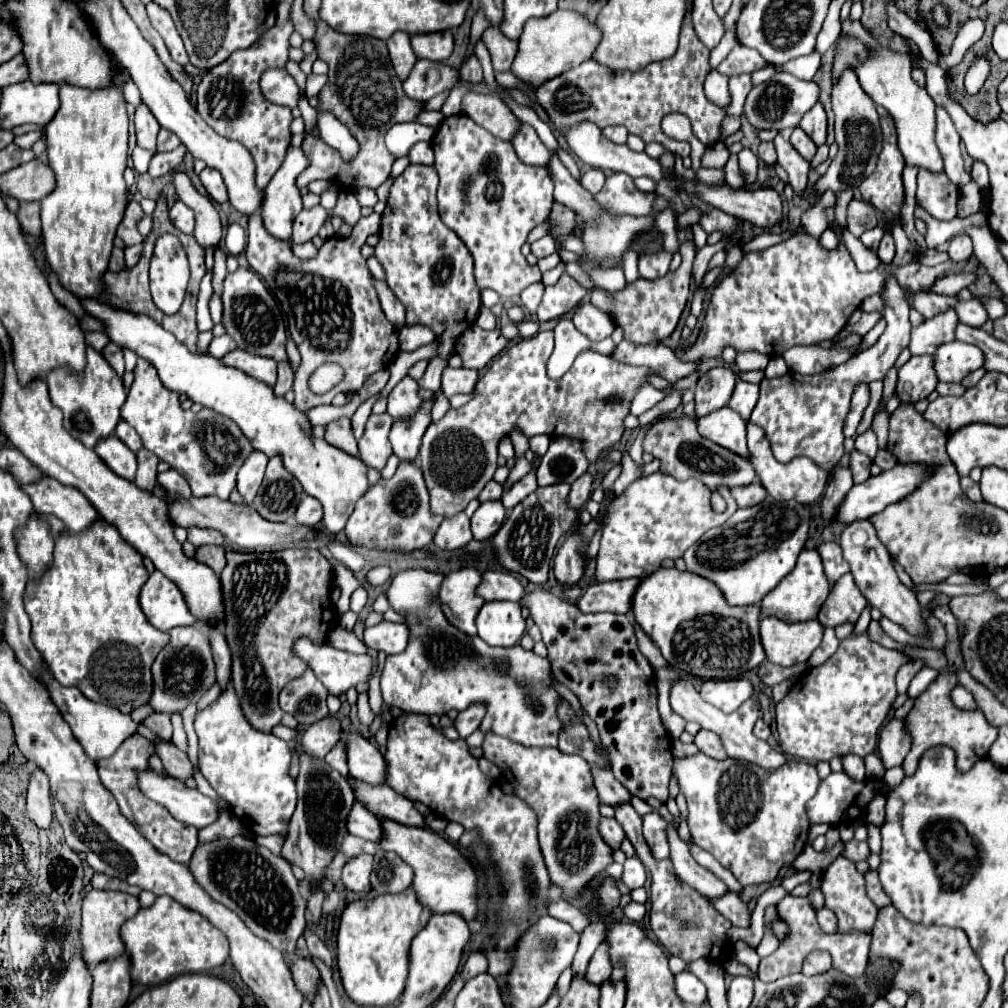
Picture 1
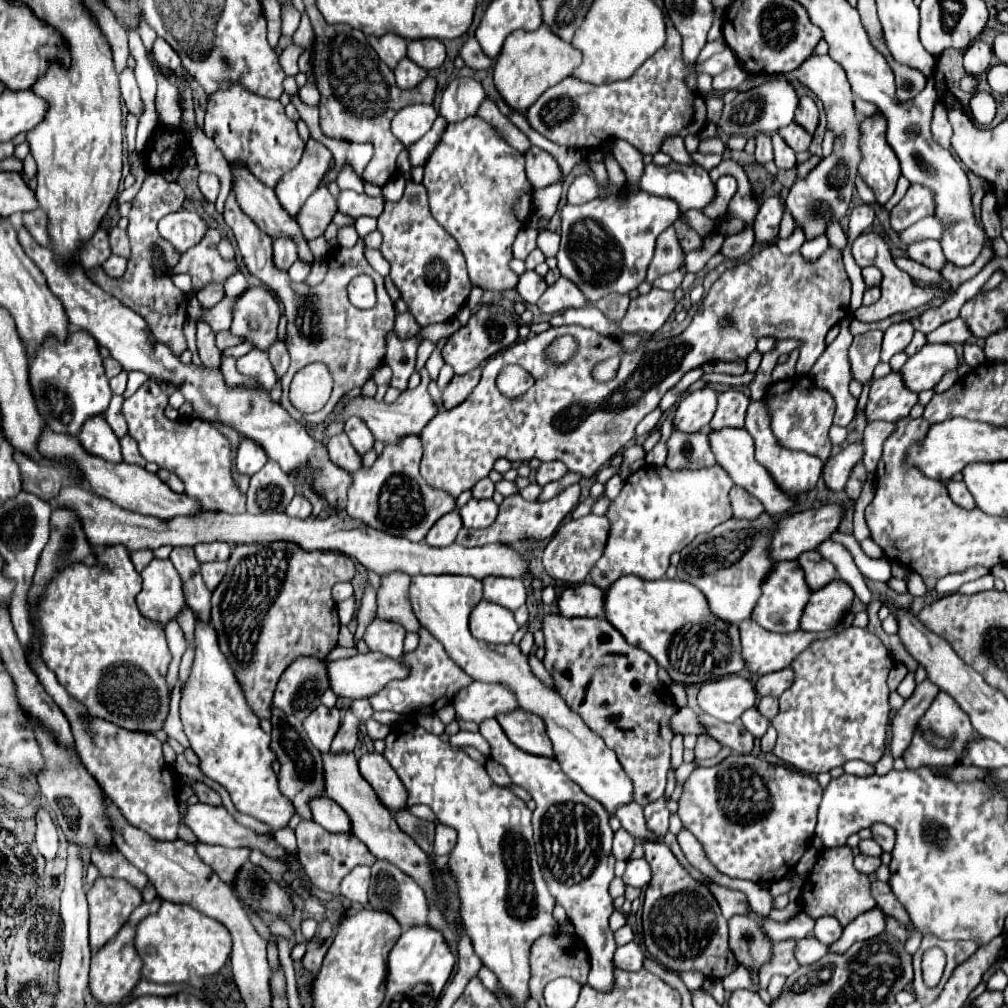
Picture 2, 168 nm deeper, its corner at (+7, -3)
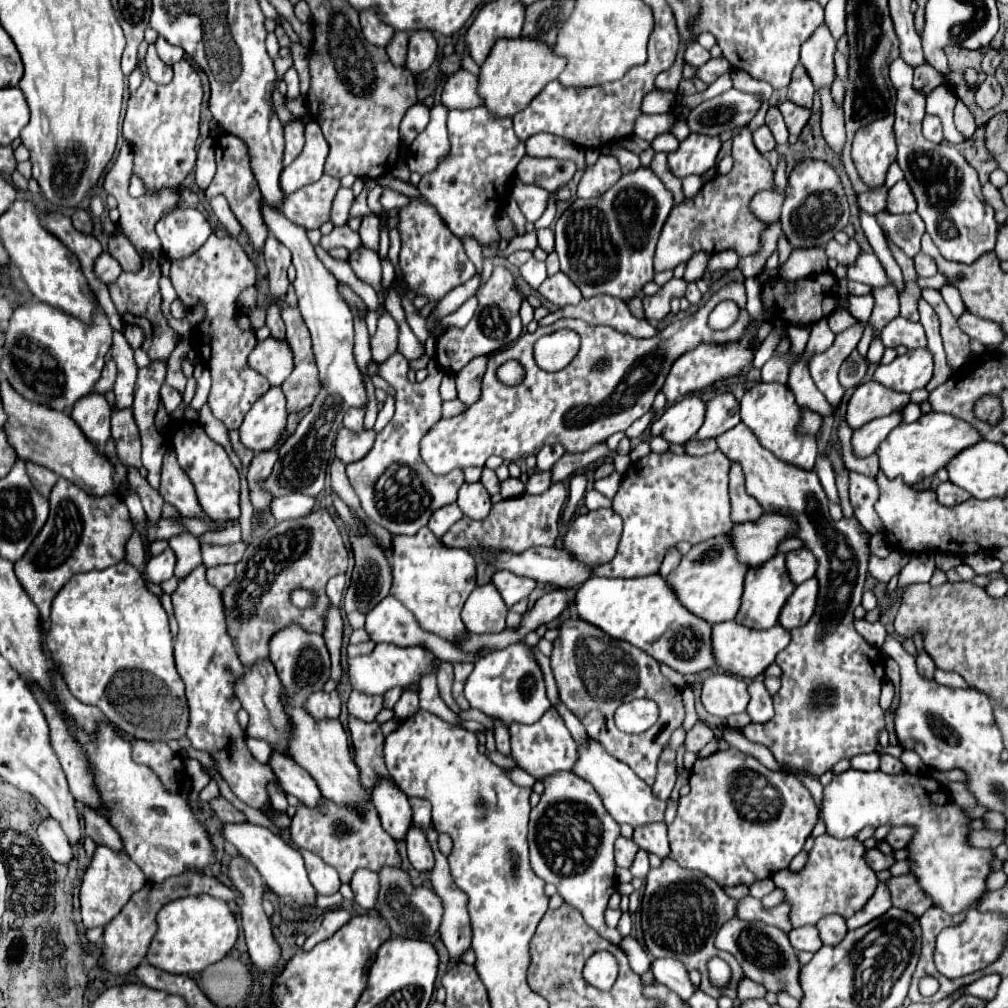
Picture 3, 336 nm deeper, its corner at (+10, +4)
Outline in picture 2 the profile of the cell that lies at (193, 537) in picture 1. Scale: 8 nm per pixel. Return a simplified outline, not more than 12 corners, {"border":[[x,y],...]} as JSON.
{"border":[[226,542],[194,546],[200,562],[228,560],[232,548]]}

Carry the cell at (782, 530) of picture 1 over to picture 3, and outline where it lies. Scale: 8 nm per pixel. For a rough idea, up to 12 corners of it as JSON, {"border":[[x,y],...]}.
{"border":[[719,535],[665,577],[689,613],[735,619],[747,565]]}

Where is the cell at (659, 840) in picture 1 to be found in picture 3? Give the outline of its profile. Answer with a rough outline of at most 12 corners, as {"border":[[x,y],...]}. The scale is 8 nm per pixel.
{"border":[[663,747],[653,795],[667,801],[675,787],[675,749]]}

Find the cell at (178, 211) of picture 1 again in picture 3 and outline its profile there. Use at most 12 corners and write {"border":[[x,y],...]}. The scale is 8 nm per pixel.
{"border":[[179,207],[157,223],[171,261],[195,253],[213,231],[197,209]]}

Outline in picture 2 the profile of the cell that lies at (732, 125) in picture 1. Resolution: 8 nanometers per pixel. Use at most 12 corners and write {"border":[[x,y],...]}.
{"border":[[714,136],[700,140],[700,154],[722,154],[724,142]]}

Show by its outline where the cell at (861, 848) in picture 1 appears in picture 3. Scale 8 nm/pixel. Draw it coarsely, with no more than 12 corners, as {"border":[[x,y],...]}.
{"border":[[869,849],[865,859],[873,871],[889,869],[895,863],[891,855]]}

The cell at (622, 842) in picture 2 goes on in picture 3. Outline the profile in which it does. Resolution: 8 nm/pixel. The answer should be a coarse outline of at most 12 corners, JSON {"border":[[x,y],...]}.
{"border":[[631,839],[615,843],[617,865],[629,869],[639,847]]}

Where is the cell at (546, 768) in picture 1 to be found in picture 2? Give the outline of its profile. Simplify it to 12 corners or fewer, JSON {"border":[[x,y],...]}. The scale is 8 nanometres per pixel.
{"border":[[480,724],[490,758],[536,802],[538,864],[614,990],[608,812],[554,758]]}

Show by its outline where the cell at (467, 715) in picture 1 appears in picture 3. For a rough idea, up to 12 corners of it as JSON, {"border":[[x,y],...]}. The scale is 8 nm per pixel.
{"border":[[525,643],[481,657],[471,707],[531,725],[551,707]]}

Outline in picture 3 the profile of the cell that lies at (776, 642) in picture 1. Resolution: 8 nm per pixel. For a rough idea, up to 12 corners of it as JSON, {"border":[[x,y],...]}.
{"border":[[735,621],[711,629],[717,667],[745,681],[787,647],[789,631]]}

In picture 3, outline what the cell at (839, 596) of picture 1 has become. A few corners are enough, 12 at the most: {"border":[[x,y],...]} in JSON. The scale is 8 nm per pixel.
{"border":[[817,579],[797,585],[779,625],[805,625],[817,605]]}

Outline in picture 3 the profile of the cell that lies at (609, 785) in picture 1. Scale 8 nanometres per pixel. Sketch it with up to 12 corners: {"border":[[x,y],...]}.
{"border":[[667,825],[635,829],[633,841],[659,859],[669,857]]}

